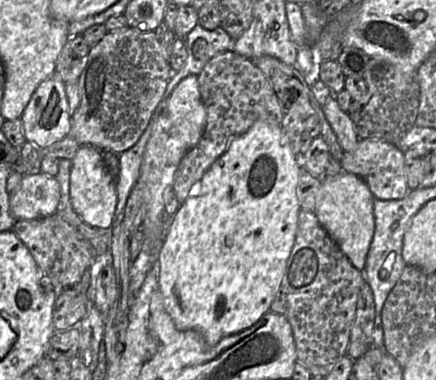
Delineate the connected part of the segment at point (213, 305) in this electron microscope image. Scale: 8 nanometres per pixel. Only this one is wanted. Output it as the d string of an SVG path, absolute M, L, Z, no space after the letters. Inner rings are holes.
M258 120L245 133L230 142L226 151L211 165L185 201L180 204L177 212L169 220L169 229L158 257L159 289L163 296L165 309L179 330L198 331L207 344L216 345L225 337L249 329L266 313L270 312L270 306L284 276L298 229L298 215L301 210L297 197L300 161L301 158L297 158L292 153L281 125L272 125Z

